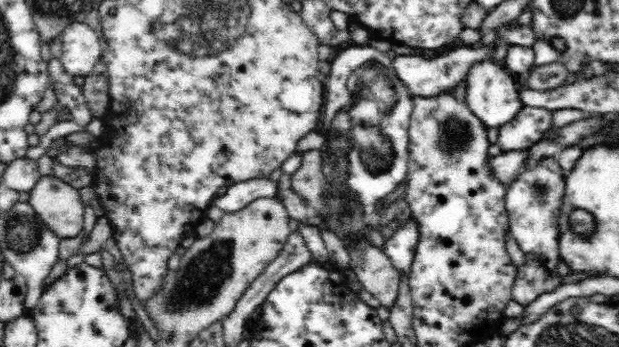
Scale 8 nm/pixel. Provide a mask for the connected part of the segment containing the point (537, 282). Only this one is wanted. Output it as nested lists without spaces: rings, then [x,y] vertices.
[[[556,156],[542,158],[536,164],[530,164],[506,189],[505,207],[509,218],[509,232],[526,256],[524,263],[518,266],[513,291],[513,300],[524,309],[537,300],[540,295],[552,293],[563,284],[563,276],[556,271],[561,260],[559,251],[559,214],[565,195],[565,172]]]

